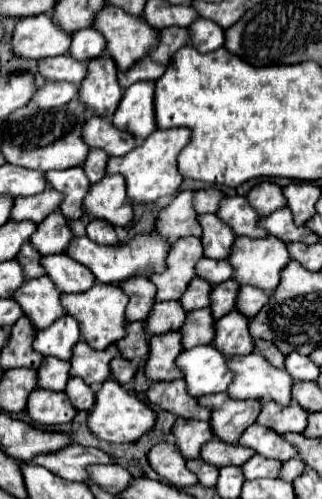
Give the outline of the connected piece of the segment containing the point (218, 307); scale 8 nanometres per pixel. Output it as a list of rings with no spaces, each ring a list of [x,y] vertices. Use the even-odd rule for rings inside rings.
[[[233,280],[215,284],[211,288],[211,306],[209,308],[211,308],[213,318],[221,318],[221,316],[229,314],[235,308],[237,290],[239,290],[239,284],[233,282]]]

